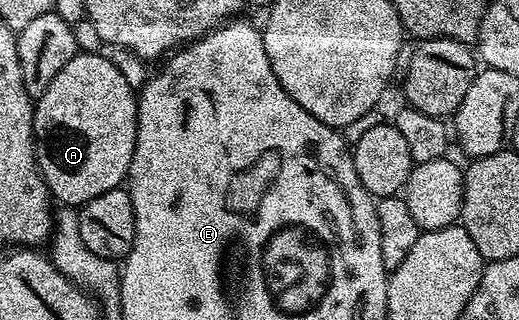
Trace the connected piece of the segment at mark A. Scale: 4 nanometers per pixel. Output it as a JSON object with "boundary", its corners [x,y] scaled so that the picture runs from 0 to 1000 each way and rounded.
{"boundary":[[[150,163],[114,238],[91,263],[91,288],[69,309],[64,338],[64,438],[71,472],[71,519],[91,575],[96,609],[133,650],[154,650],[164,634],[198,613],[198,600],[227,591],[247,559],[252,488],[264,434],[264,309],[254,269],[245,263],[229,216],[200,166]]]}

